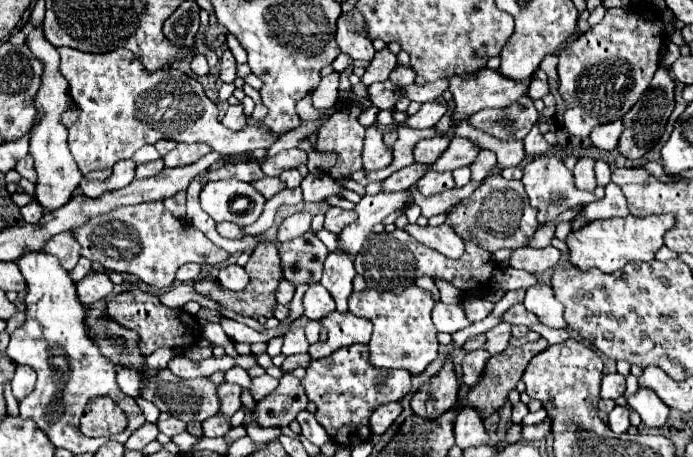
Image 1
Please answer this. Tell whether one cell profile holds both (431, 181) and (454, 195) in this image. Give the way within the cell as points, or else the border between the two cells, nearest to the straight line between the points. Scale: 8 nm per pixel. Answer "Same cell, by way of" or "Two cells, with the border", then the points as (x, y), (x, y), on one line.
Two cells, with the border (416, 185), (418, 190), (420, 190), (420, 194), (426, 198), (450, 190), (450, 188), (455, 188), (455, 186)

